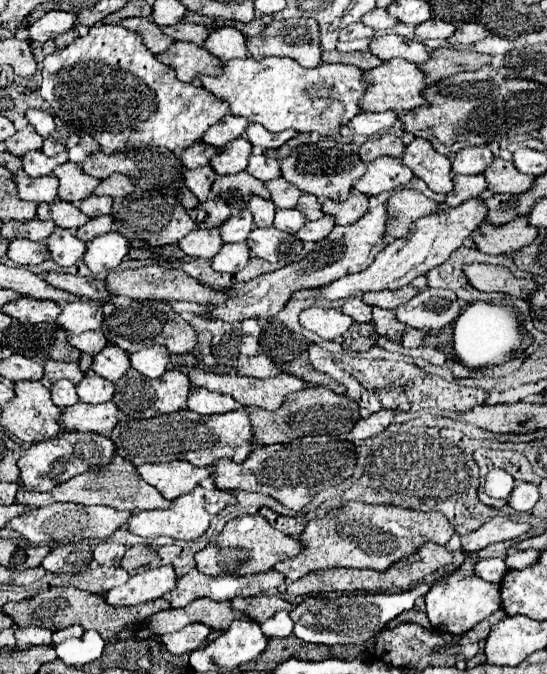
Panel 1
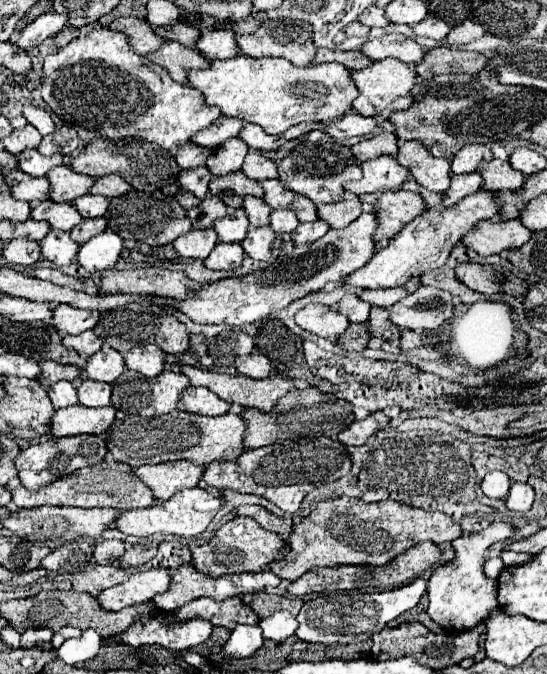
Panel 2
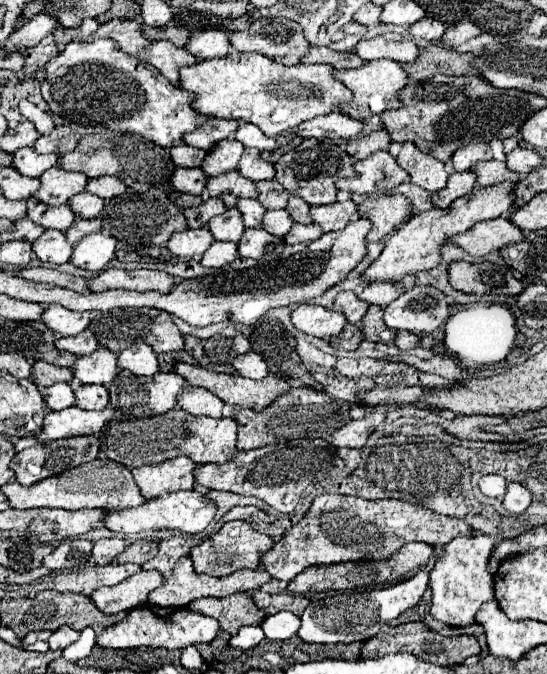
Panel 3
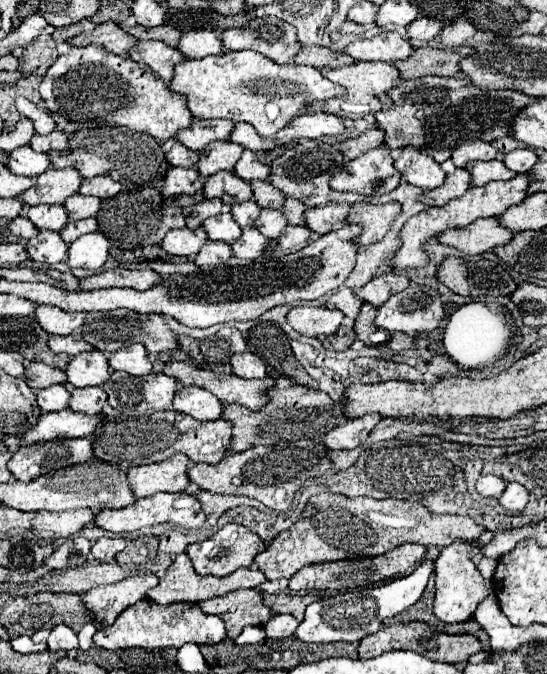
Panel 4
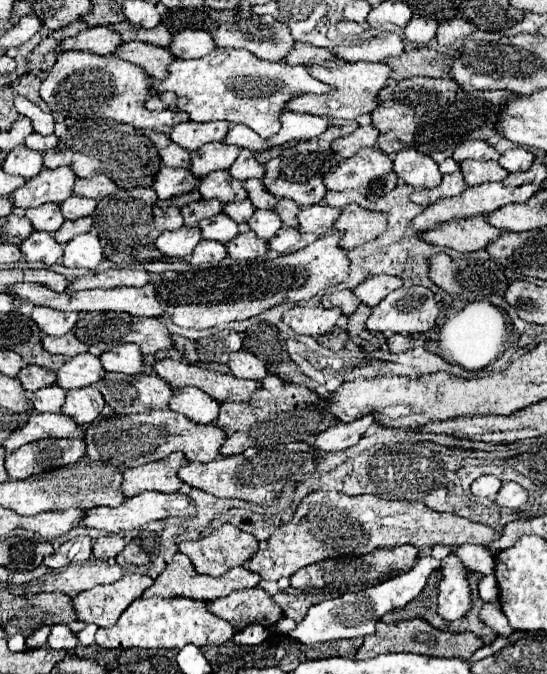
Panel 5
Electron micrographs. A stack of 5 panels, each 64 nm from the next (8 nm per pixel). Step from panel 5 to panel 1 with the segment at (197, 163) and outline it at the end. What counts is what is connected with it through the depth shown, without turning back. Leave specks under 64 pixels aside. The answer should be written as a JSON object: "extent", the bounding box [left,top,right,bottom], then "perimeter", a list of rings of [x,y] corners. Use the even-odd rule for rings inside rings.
{"extent":[210,138,252,174],"perimeter":[[[246,138],[230,140],[218,154],[212,156],[210,166],[216,174],[238,174],[246,170],[250,152],[252,152],[252,144]]]}

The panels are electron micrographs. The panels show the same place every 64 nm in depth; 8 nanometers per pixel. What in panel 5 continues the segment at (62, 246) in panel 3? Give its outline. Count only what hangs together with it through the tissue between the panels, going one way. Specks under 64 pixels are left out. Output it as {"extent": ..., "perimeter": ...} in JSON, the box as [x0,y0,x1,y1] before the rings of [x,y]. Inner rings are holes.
{"extent":[18,232,62,266],"perimeter":[[[32,232],[18,248],[26,262],[44,262],[50,266],[62,260],[62,246],[48,232]]]}

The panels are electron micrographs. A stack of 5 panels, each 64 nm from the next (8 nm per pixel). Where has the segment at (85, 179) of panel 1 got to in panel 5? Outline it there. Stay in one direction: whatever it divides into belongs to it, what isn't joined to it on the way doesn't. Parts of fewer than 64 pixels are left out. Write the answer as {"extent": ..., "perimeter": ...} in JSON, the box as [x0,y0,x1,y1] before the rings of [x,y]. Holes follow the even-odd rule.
{"extent":[12,166,76,208],"perimeter":[[[66,166],[56,170],[42,168],[40,174],[26,180],[22,188],[16,188],[16,192],[12,192],[12,202],[16,208],[32,208],[46,202],[60,204],[62,200],[72,196],[74,182],[76,174],[72,174],[72,170]]]}

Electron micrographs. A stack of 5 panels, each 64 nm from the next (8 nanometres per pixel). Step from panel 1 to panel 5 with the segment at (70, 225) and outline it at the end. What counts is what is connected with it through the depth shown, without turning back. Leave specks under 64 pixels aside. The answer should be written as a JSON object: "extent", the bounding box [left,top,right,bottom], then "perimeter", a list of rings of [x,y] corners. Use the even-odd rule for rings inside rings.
{"extent":[26,204,64,232],"perimeter":[[[42,204],[36,208],[28,208],[26,218],[32,222],[34,230],[44,230],[44,232],[56,232],[64,222],[60,208],[56,204]]]}

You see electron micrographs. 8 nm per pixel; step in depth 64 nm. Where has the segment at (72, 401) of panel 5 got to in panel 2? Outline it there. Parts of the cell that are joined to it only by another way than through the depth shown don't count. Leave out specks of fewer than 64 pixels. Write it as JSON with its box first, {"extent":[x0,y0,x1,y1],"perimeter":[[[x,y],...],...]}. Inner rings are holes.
{"extent":[78,380,112,408],"perimeter":[[[84,380],[78,388],[78,400],[80,400],[82,406],[88,406],[88,408],[108,406],[110,404],[110,394],[112,394],[110,384],[94,382],[94,380]]]}

